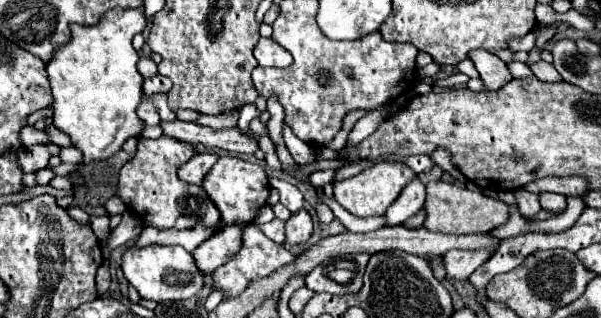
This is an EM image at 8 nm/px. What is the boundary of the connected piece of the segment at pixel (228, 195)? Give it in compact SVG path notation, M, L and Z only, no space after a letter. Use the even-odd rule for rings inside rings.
M223 156L215 166L207 172L207 178L203 178L201 188L207 192L211 202L215 202L221 222L231 226L245 226L251 224L257 216L257 212L267 204L269 198L269 184L267 184L267 174L259 164L245 162L237 156Z

